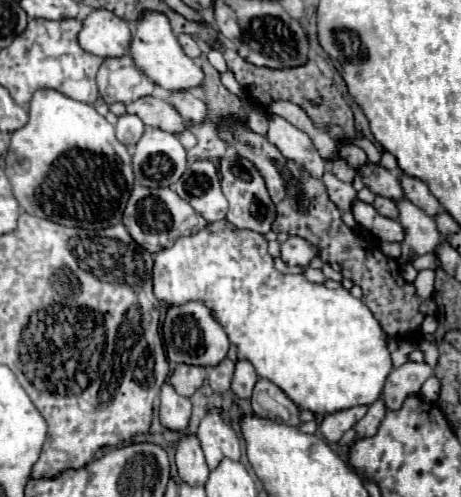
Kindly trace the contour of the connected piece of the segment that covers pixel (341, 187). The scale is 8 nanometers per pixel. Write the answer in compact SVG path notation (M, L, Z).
M326 173L322 177L322 181L324 181L328 195L334 201L334 205L342 211L350 211L352 203L356 201L356 189L352 187L352 183L344 183L344 181L336 179L332 173Z

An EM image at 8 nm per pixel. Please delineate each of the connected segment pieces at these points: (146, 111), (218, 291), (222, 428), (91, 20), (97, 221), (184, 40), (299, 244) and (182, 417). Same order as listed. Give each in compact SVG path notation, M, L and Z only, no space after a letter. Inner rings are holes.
M142 97L134 103L130 103L126 107L126 111L138 115L144 121L144 125L158 127L158 129L174 133L174 135L188 129L186 121L180 117L180 113L170 103L156 99L156 97Z
M226 219L208 223L202 233L182 237L172 247L156 253L154 295L170 305L186 301L210 305L214 317L218 317L218 323L238 347L238 357L248 359L260 377L278 385L300 409L330 415L358 405L372 405L382 397L382 389L394 369L380 321L344 287L328 289L306 281L304 275L278 273L266 247L268 243L260 233L238 229Z
M210 411L198 427L198 441L206 455L206 463L210 471L218 467L218 463L228 457L232 461L240 461L240 439L230 423L222 419L218 411Z
M98 9L84 19L78 43L84 51L98 57L122 57L130 51L132 29L120 17L106 9Z
M40 89L34 93L28 123L12 133L6 175L10 177L14 197L26 213L82 229L106 229L122 223L122 213L134 189L132 157L128 147L116 139L114 127L94 109L94 105L74 101L54 89Z
M178 35L178 41L180 41L180 45L182 45L182 49L184 49L184 53L186 53L188 57L192 57L192 59L200 57L202 51L198 49L196 41L194 41L190 35Z
M288 237L282 247L280 247L280 257L286 265L300 265L306 267L314 257L314 249L308 241L304 241L302 237Z
M170 383L162 385L160 393L160 421L170 431L186 431L190 423L190 399L174 393Z

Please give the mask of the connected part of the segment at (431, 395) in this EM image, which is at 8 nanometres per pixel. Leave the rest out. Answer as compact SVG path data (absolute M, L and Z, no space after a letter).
M432 375L432 377L428 377L426 383L422 385L422 389L420 389L420 397L422 397L424 401L434 403L434 401L438 399L438 395L440 395L440 381Z

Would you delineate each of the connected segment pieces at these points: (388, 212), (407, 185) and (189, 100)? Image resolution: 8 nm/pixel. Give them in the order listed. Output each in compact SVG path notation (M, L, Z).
M376 197L376 199L374 199L374 203L372 203L372 207L374 207L380 215L384 215L384 217L398 219L398 207L396 207L396 203L394 203L392 199L386 199L386 197Z
M404 177L402 179L402 189L406 193L406 199L412 201L416 207L420 207L426 215L436 217L440 213L442 207L438 203L438 199L430 193L430 189L422 181L418 181L414 177Z
M190 91L186 93L172 93L172 105L182 113L186 121L192 121L196 125L204 123L208 119L208 105L194 97Z

